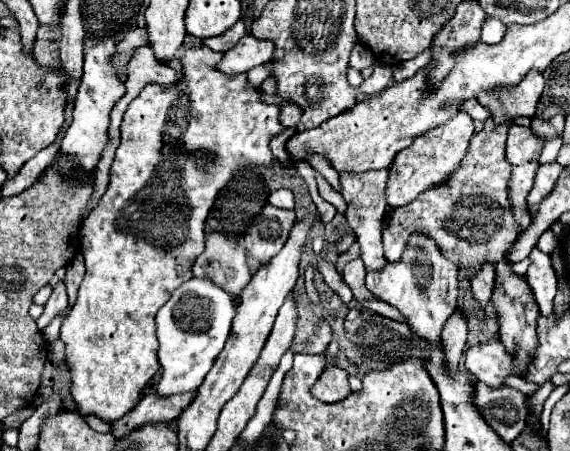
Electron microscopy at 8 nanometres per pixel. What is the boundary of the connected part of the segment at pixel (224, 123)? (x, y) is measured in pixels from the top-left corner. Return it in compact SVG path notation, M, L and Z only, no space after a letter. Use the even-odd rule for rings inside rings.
M198 45L198 47L190 47L186 49L183 58L182 79L177 85L159 85L149 84L140 91L140 95L128 105L122 125L120 125L120 133L122 133L122 141L120 147L116 151L114 163L110 167L110 183L104 191L104 195L100 197L100 203L90 211L90 215L82 221L80 225L80 243L82 243L82 255L86 261L86 275L84 281L80 283L78 289L78 297L76 303L70 311L70 315L66 317L66 321L60 327L60 339L66 343L66 361L70 365L72 371L72 397L78 405L78 411L82 415L94 413L98 417L102 417L104 421L114 421L120 419L122 415L126 415L140 399L142 389L148 385L148 381L154 377L154 373L158 371L158 339L156 339L156 313L158 309L168 301L168 297L172 295L174 289L178 289L184 281L188 281L192 277L192 265L194 259L204 251L204 221L218 197L218 193L228 185L228 181L244 169L270 169L276 165L276 159L270 151L270 141L284 133L286 127L280 121L280 107L278 105L266 105L260 97L262 91L258 87L250 87L248 83L248 75L240 73L240 75L226 75L226 73L218 73L216 69L216 61L220 61L220 57L224 57L224 53L216 53L212 49L208 49L206 45ZM192 145L206 145L206 151L192 151Z

